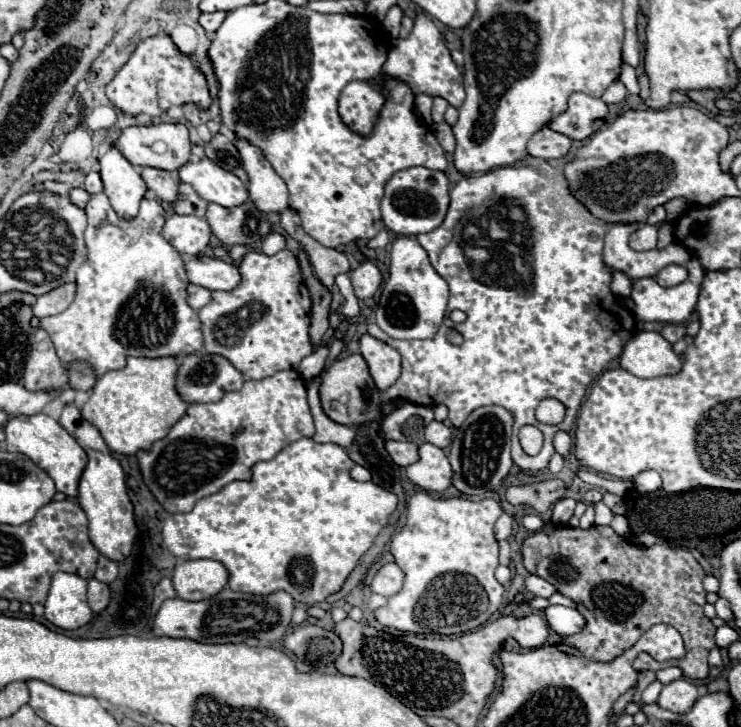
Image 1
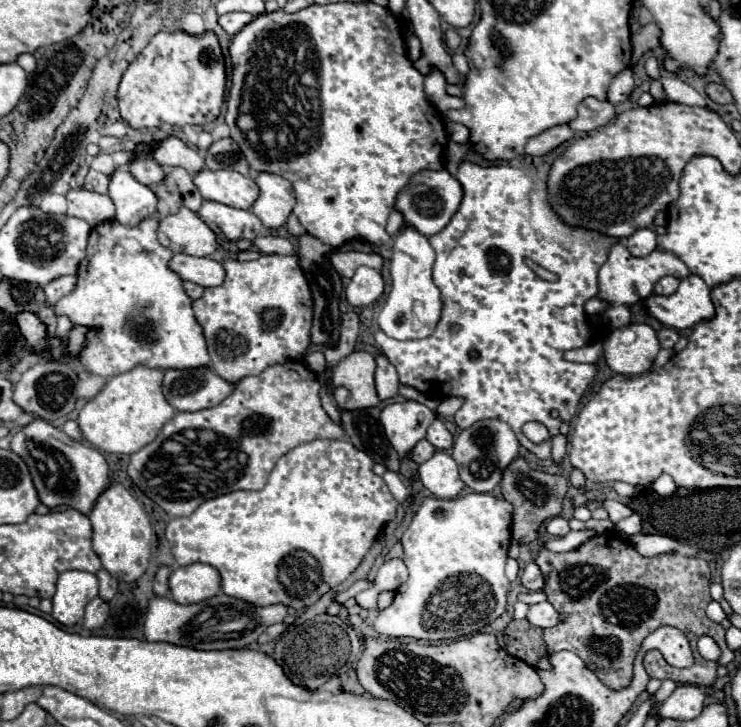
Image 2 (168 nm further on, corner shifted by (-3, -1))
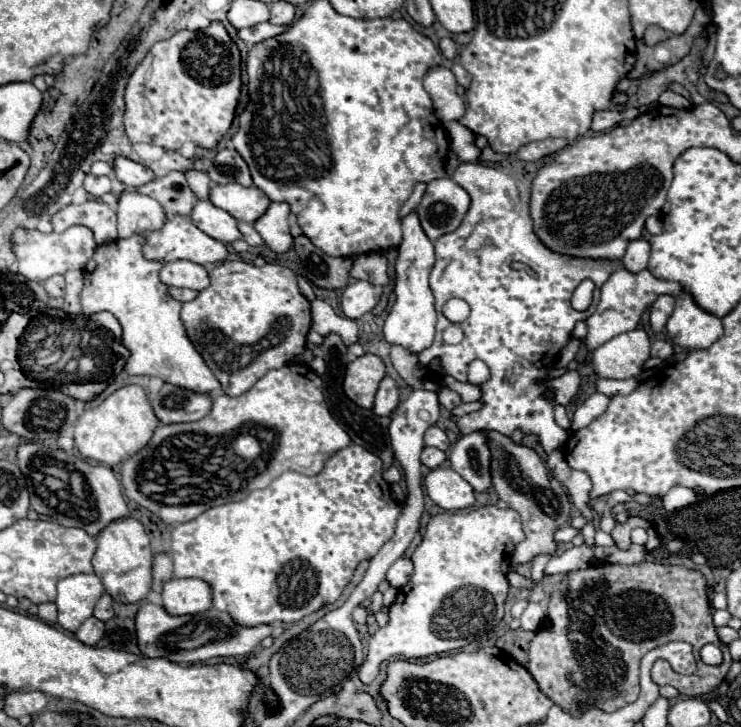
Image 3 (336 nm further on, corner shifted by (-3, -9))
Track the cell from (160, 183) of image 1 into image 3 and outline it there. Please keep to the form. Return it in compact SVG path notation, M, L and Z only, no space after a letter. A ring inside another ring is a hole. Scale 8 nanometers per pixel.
M117 157L113 161L113 169L115 169L117 179L123 185L133 187L133 189L137 189L137 187L141 187L141 185L145 185L145 183L149 183L149 181L155 179L155 175L153 175L151 169L147 169L145 165L139 165L135 161L129 161L125 157Z

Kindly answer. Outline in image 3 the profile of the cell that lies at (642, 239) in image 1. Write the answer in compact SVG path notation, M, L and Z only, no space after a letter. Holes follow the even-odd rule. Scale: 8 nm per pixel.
M635 239L629 243L621 263L623 267L627 267L629 271L643 271L647 267L649 261L649 253L651 253L651 245L645 239Z

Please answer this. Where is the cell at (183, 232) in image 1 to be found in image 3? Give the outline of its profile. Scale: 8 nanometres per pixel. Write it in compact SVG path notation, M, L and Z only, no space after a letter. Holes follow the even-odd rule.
M175 215L171 219L165 221L165 225L159 229L159 231L153 231L147 235L145 239L145 247L143 247L143 253L147 259L159 259L159 261L177 261L177 259L187 259L187 261L193 261L193 263L199 263L199 265L211 265L211 263L221 263L227 259L229 251L227 247L205 235L203 231L199 231L193 221L185 215Z

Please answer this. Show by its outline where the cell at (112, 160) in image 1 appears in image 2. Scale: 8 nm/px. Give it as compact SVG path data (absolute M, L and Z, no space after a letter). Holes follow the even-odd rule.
M117 169L113 173L109 183L109 197L113 199L117 209L115 221L125 227L135 227L143 219L157 213L155 193L147 185L139 183L129 171Z

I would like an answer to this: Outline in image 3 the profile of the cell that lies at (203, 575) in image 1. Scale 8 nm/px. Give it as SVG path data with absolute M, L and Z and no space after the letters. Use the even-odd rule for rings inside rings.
M171 579L163 585L163 607L171 615L193 615L211 605L211 585L203 579Z

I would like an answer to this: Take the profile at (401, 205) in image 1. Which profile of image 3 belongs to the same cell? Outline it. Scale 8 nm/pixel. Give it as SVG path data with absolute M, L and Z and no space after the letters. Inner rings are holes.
M449 177L427 183L427 191L417 207L425 235L435 241L437 237L455 231L463 221L469 203L467 191Z

